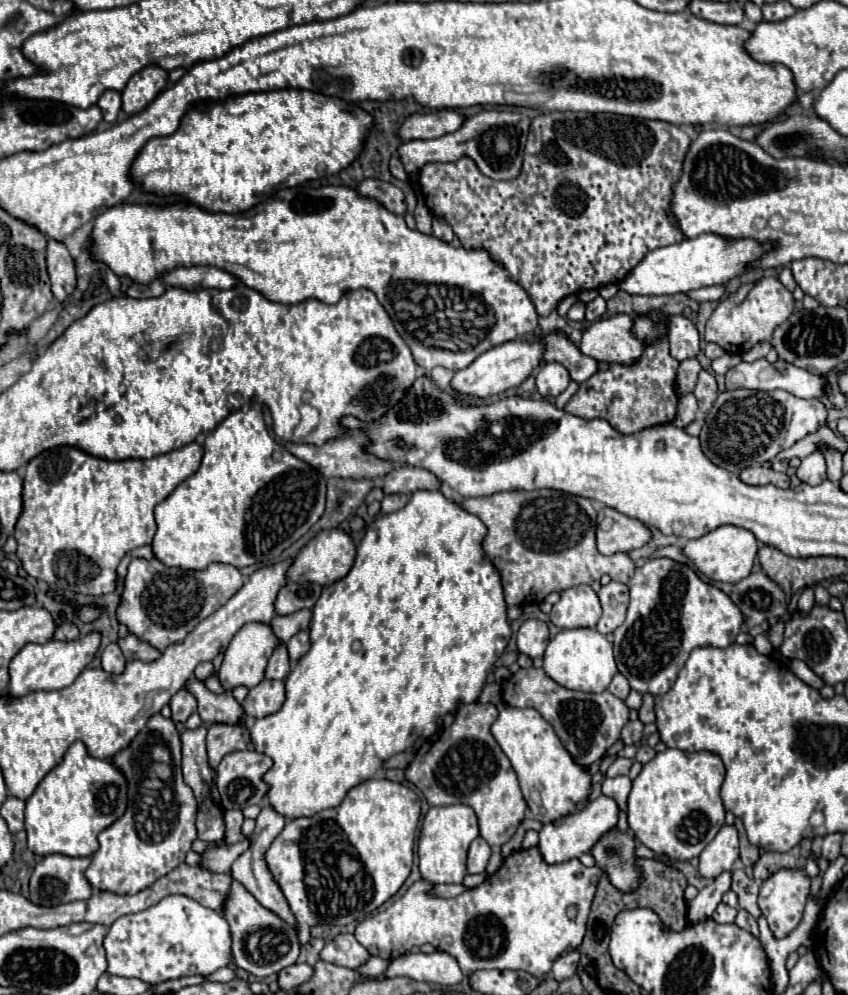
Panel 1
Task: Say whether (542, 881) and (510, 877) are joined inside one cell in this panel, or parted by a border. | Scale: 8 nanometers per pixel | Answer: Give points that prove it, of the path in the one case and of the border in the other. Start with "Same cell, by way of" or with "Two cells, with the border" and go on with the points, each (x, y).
Same cell, by way of (528, 886)

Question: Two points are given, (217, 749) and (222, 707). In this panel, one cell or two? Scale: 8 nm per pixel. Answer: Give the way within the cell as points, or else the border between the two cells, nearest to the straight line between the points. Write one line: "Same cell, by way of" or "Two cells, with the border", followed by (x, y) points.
Two cells, with the border (207, 727), (209, 725), (212, 725), (213, 723), (238, 723), (239, 721), (241, 721), (241, 719), (244, 719), (245, 717)

